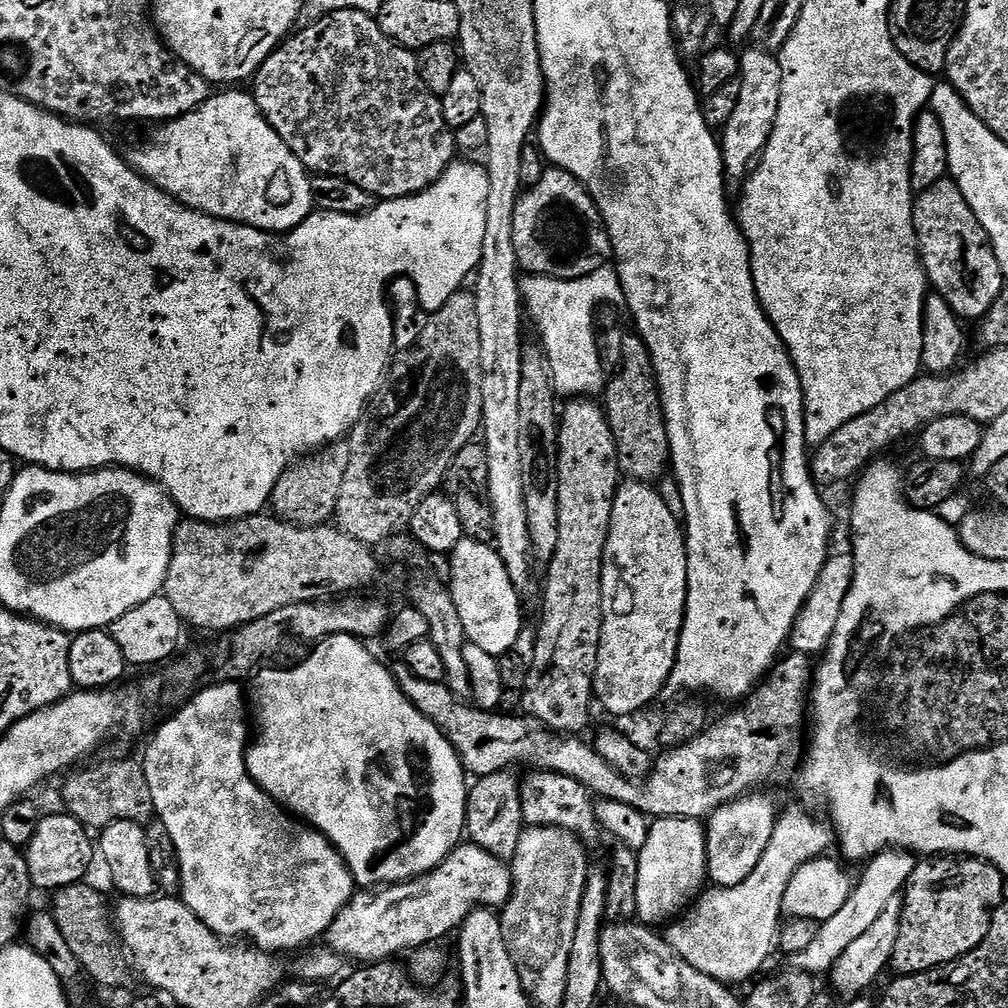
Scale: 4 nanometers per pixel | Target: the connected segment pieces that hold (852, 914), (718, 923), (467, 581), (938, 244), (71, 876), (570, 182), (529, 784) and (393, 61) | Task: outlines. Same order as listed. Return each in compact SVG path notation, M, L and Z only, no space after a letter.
M889 850L880 852L863 865L864 873L855 881L850 898L846 900L846 906L834 914L834 918L823 921L818 930L814 942L802 954L791 957L790 964L797 972L807 972L813 978L831 973L832 967L842 958L842 954L857 941L870 926L882 915L886 906L897 903L898 897L908 887L910 874L914 874L918 860L913 853L903 850Z
M788 812L779 817L774 834L754 870L738 886L722 888L709 887L700 893L694 903L681 915L667 925L666 939L668 945L694 970L706 974L721 984L737 986L748 980L772 956L772 948L777 947L782 927L782 898L786 894L786 886L790 886L790 878L802 870L802 866L819 860L825 855L828 847L833 847L834 832L827 823L815 820L808 812Z
M465 538L451 552L452 582L450 591L465 631L467 643L486 650L497 658L517 647L524 628L524 612L520 609L521 593L516 591L506 566L491 543L480 538Z
M951 178L938 181L932 188L915 197L912 221L916 227L916 243L920 249L920 258L924 261L924 270L928 273L929 285L956 311L957 316L965 321L979 321L992 309L1000 293L1005 291L1006 277L1002 274L996 251L992 249L992 241L978 222L974 210L970 210L970 202L962 198L962 190Z
M67 814L61 816L45 815L40 821L34 838L30 838L26 849L28 858L28 873L32 879L33 889L52 888L59 890L72 884L79 884L85 879L88 867L94 856L94 840L90 837L89 829L82 822Z
M545 167L542 180L523 193L514 210L514 250L525 273L577 280L605 267L613 255L602 214L584 183L566 170Z
M532 770L528 777L523 777L520 786L520 801L524 810L524 823L538 828L565 828L568 832L574 832L581 840L591 842L602 836L602 829L595 818L594 797L586 786L582 786L574 778L564 776L560 772L547 770Z
M347 8L331 12L329 16L323 16L320 20L305 23L303 26L304 29L301 27L295 34L289 35L280 47L274 49L264 59L250 84L250 95L256 100L260 113L267 118L269 126L282 138L282 142L290 146L290 150L301 160L309 173L321 176L341 176L354 186L362 186L362 190L366 190L380 200L397 200L403 196L412 196L415 192L426 191L430 185L438 182L444 171L457 159L456 138L453 129L448 127L446 118L442 114L440 97L434 95L425 86L418 74L415 55L409 49L402 48L393 42L386 34L382 34L375 19L367 12Z

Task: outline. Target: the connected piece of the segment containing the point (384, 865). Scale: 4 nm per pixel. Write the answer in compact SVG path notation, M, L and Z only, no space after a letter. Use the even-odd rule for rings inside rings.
M328 636L325 640L319 641L315 645L316 648L304 661L301 662L297 668L268 668L264 666L259 669L251 677L250 683L252 683L252 692L250 688L250 716L254 721L254 735L251 737L248 745L248 750L245 752L246 766L248 767L248 773L250 778L254 778L254 782L260 789L262 789L267 796L272 797L281 808L287 810L291 815L299 818L303 823L313 827L316 831L321 832L329 842L340 851L340 857L348 864L348 869L352 871L352 879L361 889L372 890L377 886L387 886L390 884L405 884L408 880L416 880L419 876L426 875L430 870L442 863L447 856L456 849L457 844L461 843L462 837L466 832L466 825L464 822L464 815L468 809L467 795L461 794L460 796L456 792L448 792L444 796L444 748L446 752L446 741L442 733L438 730L438 726L434 726L434 722L430 722L425 716L415 708L410 702L410 698L406 698L406 694L402 694L402 690L398 686L398 682L390 671L389 665L383 664L382 661L376 660L376 656L371 652L369 645L365 641L358 640L354 636Z

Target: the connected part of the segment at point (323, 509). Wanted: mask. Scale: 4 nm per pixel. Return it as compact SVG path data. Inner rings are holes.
M346 442L329 444L296 461L278 478L272 491L270 508L286 524L296 524L299 528L319 528L327 525L336 515L338 494L342 494L342 481L346 479L346 469L350 467L350 446Z

